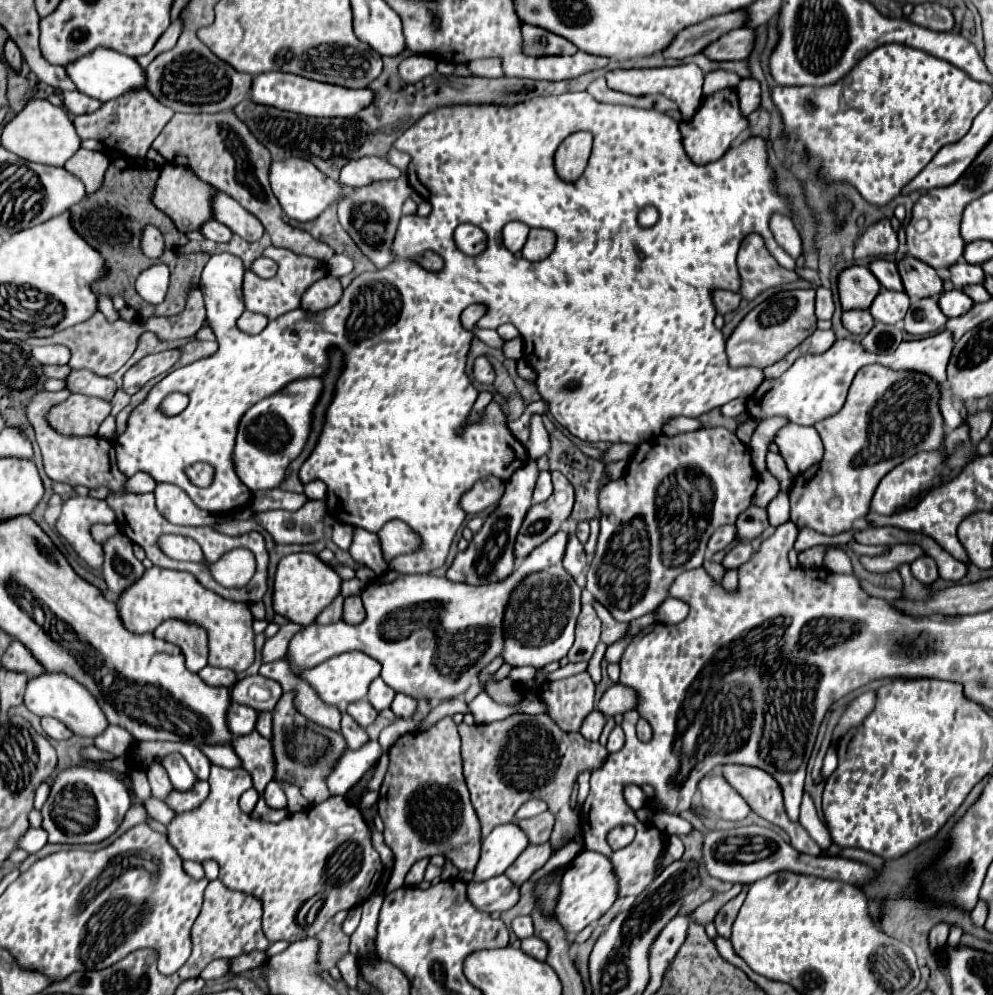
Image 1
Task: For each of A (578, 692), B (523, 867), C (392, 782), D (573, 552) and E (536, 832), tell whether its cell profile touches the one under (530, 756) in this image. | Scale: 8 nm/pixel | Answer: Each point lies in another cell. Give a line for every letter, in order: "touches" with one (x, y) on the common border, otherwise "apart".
A: touches (559, 725)
B: touches (551, 845)
C: touches (467, 785)
D: apart
E: touches (554, 822)

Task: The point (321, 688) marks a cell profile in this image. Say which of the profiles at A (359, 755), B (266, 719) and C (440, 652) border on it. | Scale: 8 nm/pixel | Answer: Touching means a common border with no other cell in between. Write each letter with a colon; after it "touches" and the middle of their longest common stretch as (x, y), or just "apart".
A: apart
B: apart
C: touches (349, 651)

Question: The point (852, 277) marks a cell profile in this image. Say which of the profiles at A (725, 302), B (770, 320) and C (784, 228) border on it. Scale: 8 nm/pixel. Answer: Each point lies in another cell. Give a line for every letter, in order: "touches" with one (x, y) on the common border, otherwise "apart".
A: apart
B: apart
C: apart

